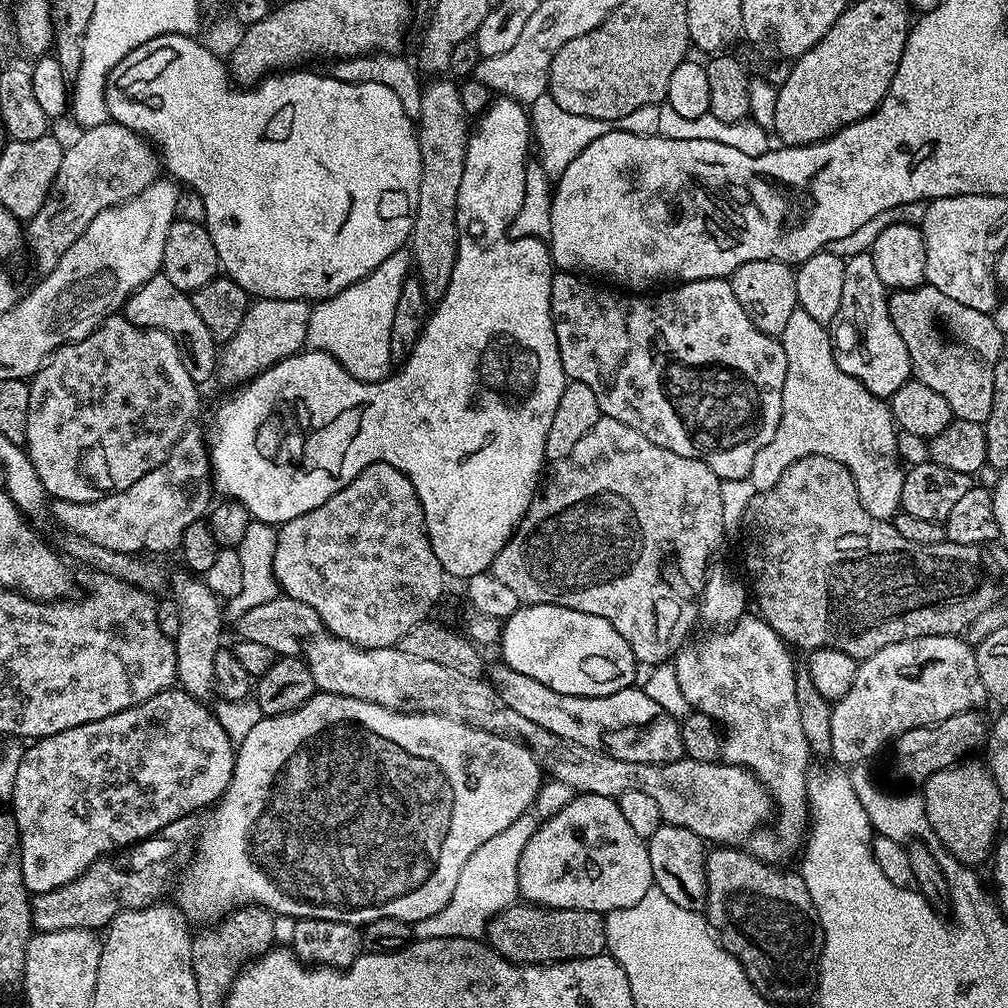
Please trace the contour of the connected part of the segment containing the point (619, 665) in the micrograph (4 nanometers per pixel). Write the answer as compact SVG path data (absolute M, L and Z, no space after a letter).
M525 604L503 621L498 649L503 663L537 682L558 690L558 694L605 696L633 687L638 661L626 638L594 614L582 614L562 606Z

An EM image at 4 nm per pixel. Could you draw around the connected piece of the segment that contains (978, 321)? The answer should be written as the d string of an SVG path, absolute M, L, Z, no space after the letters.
M927 282L919 288L902 288L888 297L890 322L902 334L906 350L912 359L915 379L926 382L930 390L942 394L950 402L957 420L985 424L994 402L994 374L1000 355L1006 351L1005 333L998 330L991 315L982 310L970 310L962 302L942 294Z

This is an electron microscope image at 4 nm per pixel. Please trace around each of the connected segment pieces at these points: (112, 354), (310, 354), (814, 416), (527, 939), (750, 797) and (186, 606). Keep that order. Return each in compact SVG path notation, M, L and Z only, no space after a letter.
M109 314L86 338L62 345L44 361L44 365L37 370L35 376L31 377L28 389L30 390L30 410L26 422L28 457L30 462L34 462L34 470L38 470L38 478L42 478L42 486L49 497L70 502L97 500L102 494L121 492L126 490L126 486L134 486L134 482L138 482L142 474L150 474L150 470L157 468L167 458L180 435L189 431L191 424L188 423L196 416L201 392L182 362L182 354L179 346L176 345L176 340L157 328L134 326L134 322L130 322L123 314Z
M507 98L493 99L490 106L487 107L484 112L480 113L478 119L475 121L474 127L471 129L468 137L466 162L464 163L464 169L462 170L462 186L458 186L458 206L456 207L456 261L454 262L454 268L450 274L450 280L446 286L446 292L442 294L442 298L440 300L435 301L434 307L431 311L429 311L428 318L424 322L424 328L421 330L420 336L416 340L416 344L412 347L412 351L407 353L405 360L408 361L406 361L401 368L399 365L395 371L385 376L383 380L366 382L365 380L354 378L354 374L350 374L346 371L346 369L343 368L340 363L338 363L338 361L335 360L335 358L333 358L330 354L326 354L325 352L317 352L315 350L301 350L296 352L293 356L286 356L282 358L274 366L270 366L266 370L257 372L256 375L251 377L251 379L247 382L241 383L239 387L237 387L240 389L238 389L237 392L229 398L229 400L224 400L217 406L216 413L212 416L212 425L209 426L208 432L206 431L206 443L208 446L210 480L214 485L215 491L216 488L220 491L219 495L221 497L231 498L238 501L242 506L246 506L246 510L250 513L250 515L252 515L253 520L261 520L263 524L279 526L281 524L285 524L286 522L290 522L290 518L298 518L298 514L306 514L310 510L314 510L314 506L322 506L322 502L326 502L326 498L330 498L334 494L338 494L338 490L342 490L342 486L346 486L366 466L379 463L389 464L390 466L397 468L402 474L406 474L406 478L410 478L410 482L414 486L414 490L422 502L422 510L424 511L424 525L428 531L430 546L434 550L434 554L438 554L438 562L442 562L445 573L447 573L449 577L457 576L457 578L460 579L460 582L466 582L474 574L480 574L491 569L494 558L498 553L500 553L502 546L506 546L506 542L509 538L511 538L513 532L515 532L517 524L519 524L522 517L526 514L526 510L530 506L532 497L537 495L538 485L541 483L542 473L546 468L546 461L544 458L544 451L546 450L546 434L550 430L550 421L554 419L554 410L558 410L558 398L562 398L562 390L564 389L564 385L566 383L564 367L562 366L560 355L558 354L558 342L556 341L554 326L552 325L552 311L550 310L550 286L552 285L552 278L554 275L554 265L552 263L552 253L549 245L545 243L543 239L534 236L513 238L509 232L510 225L512 221L515 220L518 210L522 206L522 194L526 194L526 170L524 169L526 157L524 157L524 155L528 152L528 140L530 144L531 136L532 126L530 123L529 109L525 107L525 105L519 104L517 100L509 100Z
M799 306L790 314L790 322L786 322L786 330L778 337L786 350L786 386L782 386L782 418L778 422L778 430L774 430L774 438L758 450L754 457L754 466L750 466L748 479L754 482L757 492L770 490L778 478L794 462L807 456L825 456L834 458L834 462L842 462L846 470L854 478L854 486L858 490L858 498L864 509L874 518L891 521L901 511L902 482L905 465L900 459L900 448L896 444L898 431L892 418L892 410L887 399L870 394L858 378L850 378L838 366L832 353L832 338L825 325L814 322L806 310Z
M527 902L514 903L492 917L486 929L486 943L499 956L506 958L512 964L551 964L558 960L594 958L605 955L608 946L606 922L601 913L577 908L544 908L540 904Z
M317 634L308 637L303 645L302 659L307 664L310 674L314 674L314 682L321 692L358 698L405 712L437 712L460 720L463 724L487 732L496 732L499 736L511 736L523 742L532 751L541 769L551 779L566 782L573 793L619 798L626 794L626 790L642 790L642 794L654 798L663 823L686 826L686 830L694 830L694 834L698 834L701 840L705 842L713 840L711 842L713 845L732 846L737 842L747 841L752 833L765 827L773 819L774 805L771 794L765 790L764 783L749 768L743 768L741 764L698 762L691 758L681 758L669 764L647 764L622 762L622 758L610 758L610 754L602 754L598 750L589 750L587 746L578 746L578 742L558 738L558 734L550 734L550 730L542 730L542 726L530 722L530 718L522 718L522 714L510 710L510 706L502 702L502 698L487 679L462 678L462 674L454 674L450 666L438 666L438 662L425 662L423 658L414 658L414 654L406 654L398 646L363 648L346 640L339 640L331 634Z
M180 570L180 573L175 573L174 579L170 584L170 596L171 599L175 600L176 605L178 606L178 634L174 638L174 643L176 646L176 680L178 681L179 687L183 691L188 692L191 696L197 698L208 698L208 695L211 697L213 695L214 689L212 683L214 682L214 654L218 654L222 650L222 644L220 644L220 631L224 628L224 620L220 617L220 608L222 612L222 601L220 597L213 594L210 590L210 586L204 584L203 579L197 578L195 575L189 574L187 571Z

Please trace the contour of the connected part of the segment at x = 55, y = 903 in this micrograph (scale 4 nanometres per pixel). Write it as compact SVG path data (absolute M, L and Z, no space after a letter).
M195 815L178 818L153 836L147 836L137 844L100 857L78 878L66 882L64 886L58 886L49 892L35 893L31 897L33 929L36 932L74 928L104 930L125 908L142 908L163 897L160 895L163 894L164 887L173 883L178 869L193 851L198 835L196 819Z

